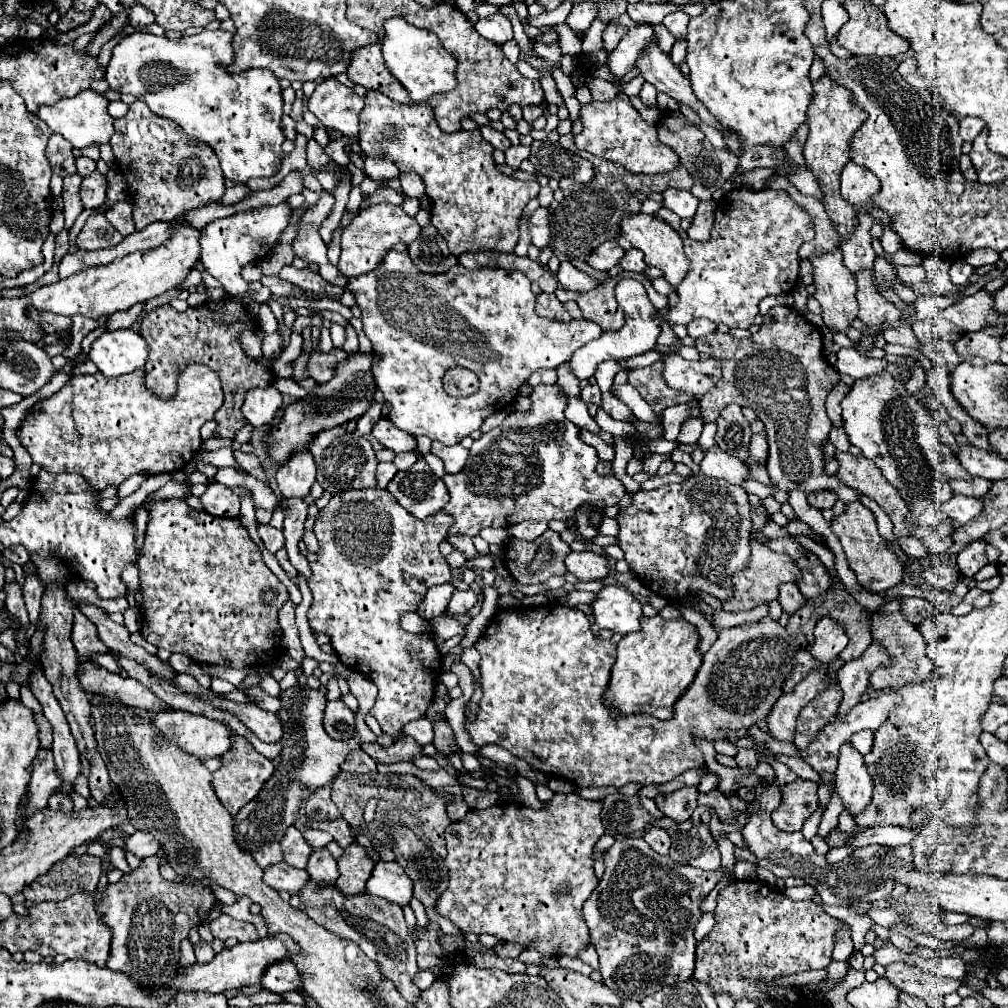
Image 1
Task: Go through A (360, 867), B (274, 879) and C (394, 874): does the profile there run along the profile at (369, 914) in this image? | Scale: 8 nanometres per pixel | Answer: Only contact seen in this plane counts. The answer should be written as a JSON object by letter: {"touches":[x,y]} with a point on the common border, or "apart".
{"A":{"touches":[346,894]},"B":{"touches":[303,887]},"C":{"touches":[384,898]}}

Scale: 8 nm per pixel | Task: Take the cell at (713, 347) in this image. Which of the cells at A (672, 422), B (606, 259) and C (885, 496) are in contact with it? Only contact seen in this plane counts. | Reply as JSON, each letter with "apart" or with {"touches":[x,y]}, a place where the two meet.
{"A":{"touches":[699,409]},"B":"apart","C":{"touches":[846,484]}}

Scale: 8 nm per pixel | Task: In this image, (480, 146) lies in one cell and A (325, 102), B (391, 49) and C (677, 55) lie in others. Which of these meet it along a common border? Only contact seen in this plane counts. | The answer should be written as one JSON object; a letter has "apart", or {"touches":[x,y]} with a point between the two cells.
{"A":{"touches":[359,113]},"B":{"touches":[420,103]},"C":"apart"}

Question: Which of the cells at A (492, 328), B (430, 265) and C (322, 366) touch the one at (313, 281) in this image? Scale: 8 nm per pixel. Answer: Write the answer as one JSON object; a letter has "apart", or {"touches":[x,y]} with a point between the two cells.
{"A":{"touches":[330,282]},"B":"apart","C":"apart"}

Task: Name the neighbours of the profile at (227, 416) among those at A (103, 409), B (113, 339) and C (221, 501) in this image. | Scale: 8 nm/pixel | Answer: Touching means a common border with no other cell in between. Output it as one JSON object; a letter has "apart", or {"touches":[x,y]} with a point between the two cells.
{"A":{"touches":[177,384]},"B":{"touches":[147,347]},"C":"apart"}

